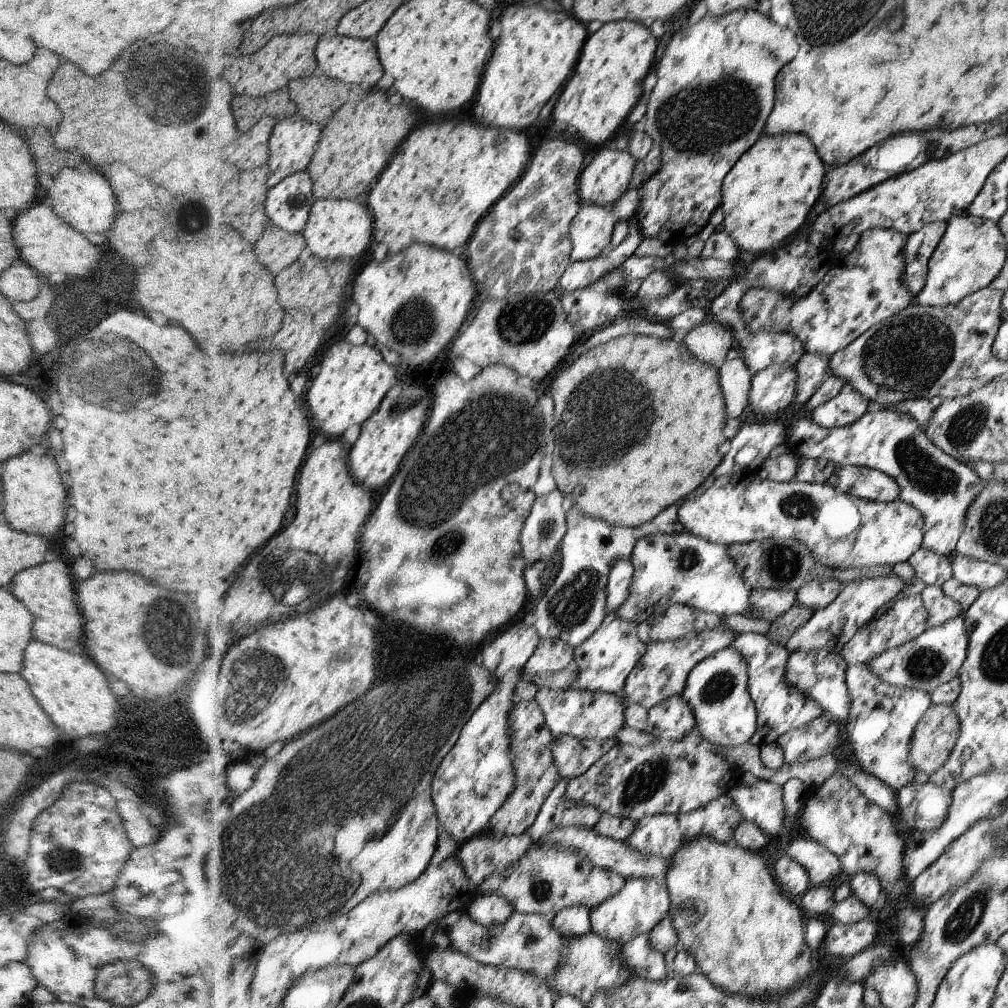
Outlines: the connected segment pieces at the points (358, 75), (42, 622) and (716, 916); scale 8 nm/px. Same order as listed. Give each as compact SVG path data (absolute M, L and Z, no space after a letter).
M341 35L323 38L317 49L317 58L321 73L344 83L356 83L358 86L365 84L372 89L377 89L382 78L387 74L375 38L362 39Z
M52 557L35 567L20 571L6 587L34 615L32 636L36 641L70 651L84 640L84 625L76 589L77 581L70 566Z
M698 836L698 839L690 840L685 848L682 848L678 855L670 858L670 868L664 876L666 888L669 890L669 897L672 898L672 907L669 909L669 917L673 922L674 929L678 934L678 947L684 951L690 952L696 960L698 966L697 971L702 972L704 976L712 980L714 984L718 984L720 988L726 988L726 992L730 994L738 994L738 996L748 996L748 998L762 998L762 996L772 996L772 994L782 994L788 992L792 988L798 988L798 984L802 984L810 972L812 972L812 954L810 948L804 940L804 926L802 926L802 912L800 906L796 906L796 899L788 900L782 892L780 886L774 884L774 878L770 876L770 870L766 868L766 862L762 860L760 854L750 854L750 850L742 848L728 842L712 840L710 836Z

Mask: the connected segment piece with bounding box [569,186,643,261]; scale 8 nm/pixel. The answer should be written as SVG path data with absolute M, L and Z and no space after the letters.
M642 187L630 189L618 204L584 204L582 212L578 212L578 220L574 220L574 228L569 228L570 236L574 236L574 261L597 258L610 244L612 230L616 230L617 224L638 214Z

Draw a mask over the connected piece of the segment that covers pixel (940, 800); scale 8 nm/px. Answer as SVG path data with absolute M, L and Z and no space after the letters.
M931 781L920 784L914 782L897 791L898 806L900 808L900 821L907 832L932 832L940 828L944 820L948 818L950 804L952 804L952 791L936 786Z

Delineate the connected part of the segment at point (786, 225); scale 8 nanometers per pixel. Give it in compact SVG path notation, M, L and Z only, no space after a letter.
M806 134L762 136L749 150L734 164L734 172L726 176L722 192L723 223L725 232L742 251L760 256L782 248L802 228L823 191L826 168Z

